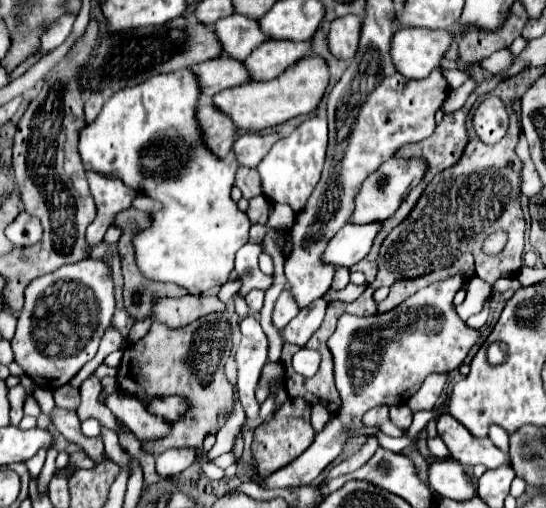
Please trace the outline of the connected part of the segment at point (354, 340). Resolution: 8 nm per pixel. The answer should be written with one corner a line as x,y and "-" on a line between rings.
456,273
444,281
420,289
396,309
372,317
340,315
338,327
328,339
334,357
334,379
340,393
340,407
330,421
316,433
312,445
294,461
263,478
264,488
294,488
312,485
318,475
342,453
354,431
364,427
362,417
368,409
380,405
404,405
422,385
428,373
450,373
462,365
468,351
478,343
480,331
468,327
454,309
454,295
470,279

